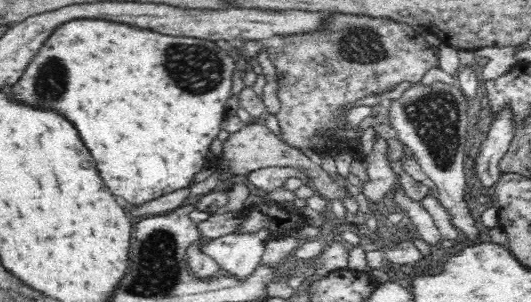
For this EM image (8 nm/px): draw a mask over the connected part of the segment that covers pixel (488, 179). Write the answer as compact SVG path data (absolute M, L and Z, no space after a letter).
M504 111L492 120L486 138L477 148L477 156L473 158L471 176L486 190L497 184L502 175L499 162L505 156L515 132L510 117L511 113Z

